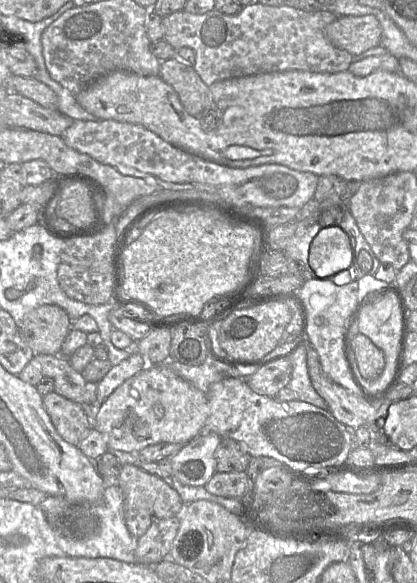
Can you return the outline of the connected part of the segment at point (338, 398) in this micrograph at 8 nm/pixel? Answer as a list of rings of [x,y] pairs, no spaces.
[[[308,342],[308,374],[312,386],[325,400],[327,409],[337,421],[350,430],[369,425],[377,412],[377,404],[370,402],[360,391],[355,395],[335,383],[322,369],[319,355]]]

